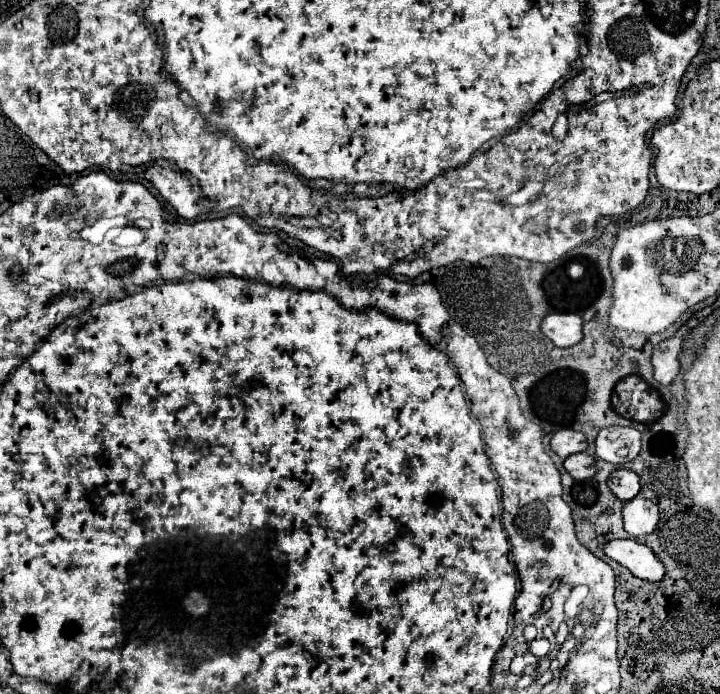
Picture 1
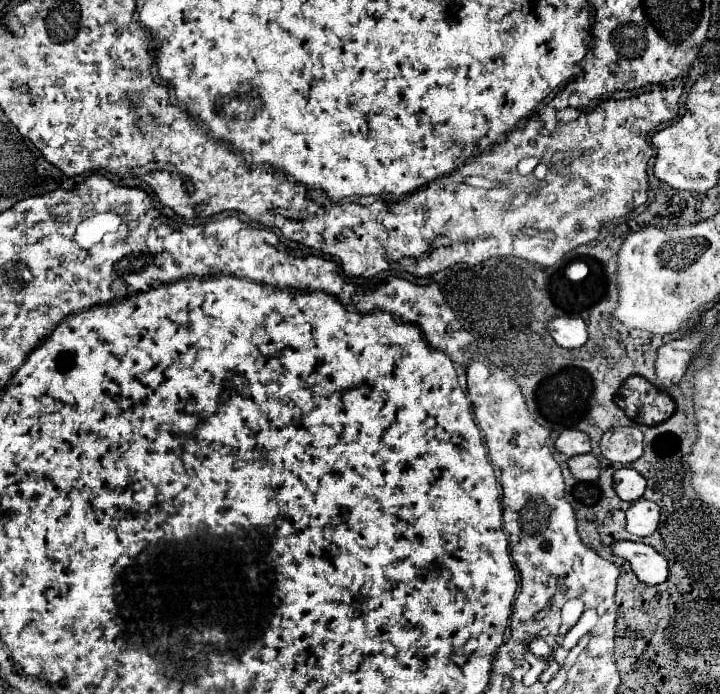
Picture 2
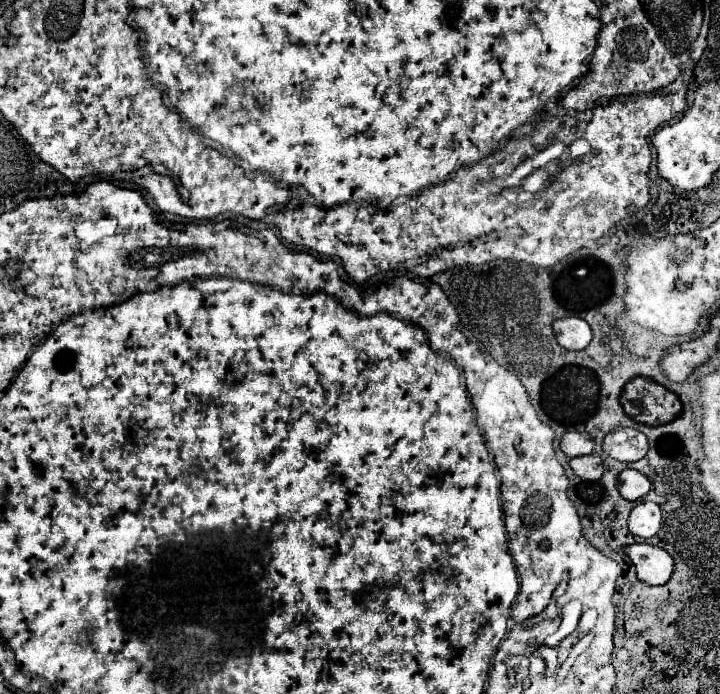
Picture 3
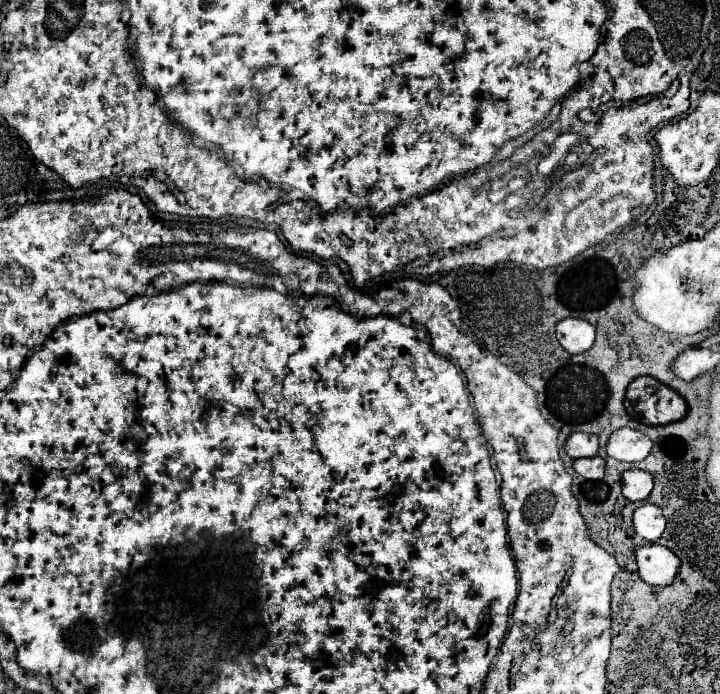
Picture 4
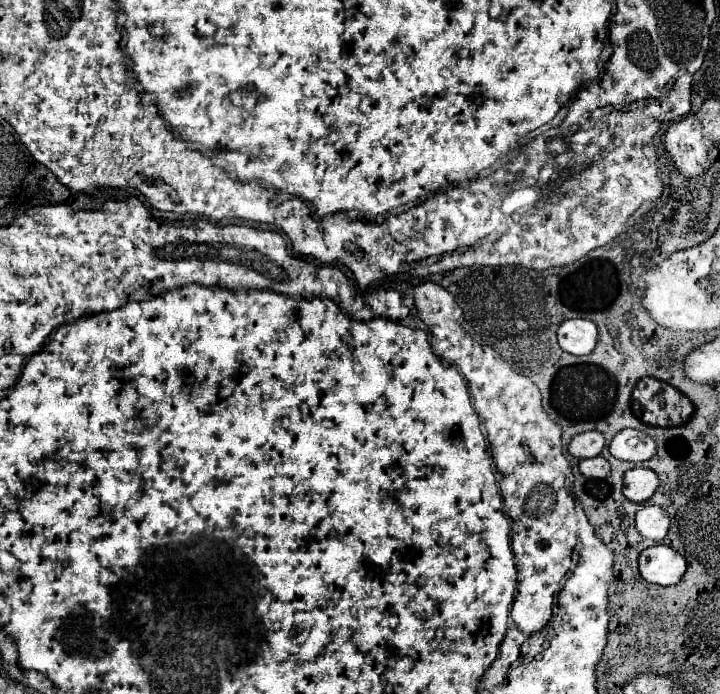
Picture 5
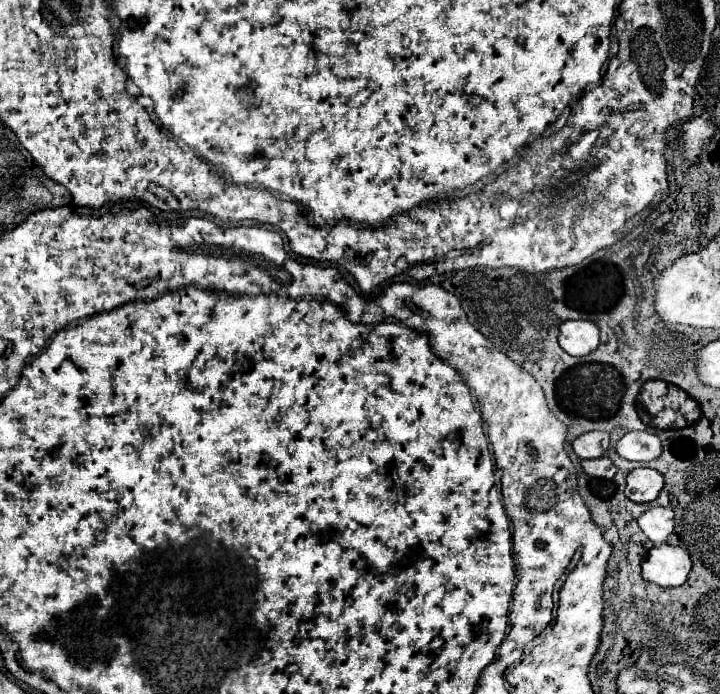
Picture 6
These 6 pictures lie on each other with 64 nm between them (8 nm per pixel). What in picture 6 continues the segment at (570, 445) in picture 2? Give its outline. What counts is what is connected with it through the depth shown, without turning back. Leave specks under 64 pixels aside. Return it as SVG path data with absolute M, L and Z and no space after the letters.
M586 432L584 436L578 436L574 442L572 442L572 448L576 452L578 458L586 458L586 460L592 460L592 458L602 458L606 456L606 450L610 446L610 436L608 432Z

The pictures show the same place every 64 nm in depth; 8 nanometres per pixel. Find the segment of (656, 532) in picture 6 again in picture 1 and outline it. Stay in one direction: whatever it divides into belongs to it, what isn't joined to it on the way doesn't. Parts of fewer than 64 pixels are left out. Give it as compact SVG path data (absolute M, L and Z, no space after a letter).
M640 496L626 502L622 514L624 514L624 530L636 538L652 534L660 520L656 502L640 498Z

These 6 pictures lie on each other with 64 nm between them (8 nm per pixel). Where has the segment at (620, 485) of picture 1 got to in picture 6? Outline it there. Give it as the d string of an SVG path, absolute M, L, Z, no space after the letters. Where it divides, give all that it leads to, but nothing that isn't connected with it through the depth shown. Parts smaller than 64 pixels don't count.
M636 468L628 474L626 482L626 496L632 502L652 502L664 486L664 476L652 468Z

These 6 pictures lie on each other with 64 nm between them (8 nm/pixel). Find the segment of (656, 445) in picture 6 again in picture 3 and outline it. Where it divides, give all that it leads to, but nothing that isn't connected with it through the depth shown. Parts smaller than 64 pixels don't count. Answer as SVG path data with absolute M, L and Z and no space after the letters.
M616 428L604 438L604 452L620 462L636 462L648 452L648 438L636 428Z

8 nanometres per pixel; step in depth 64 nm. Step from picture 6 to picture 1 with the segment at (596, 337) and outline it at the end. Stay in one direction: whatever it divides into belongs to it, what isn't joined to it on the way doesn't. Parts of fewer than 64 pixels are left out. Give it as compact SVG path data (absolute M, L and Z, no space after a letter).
M548 314L542 320L542 332L548 336L556 346L570 348L580 344L584 338L582 334L582 318L578 314Z

